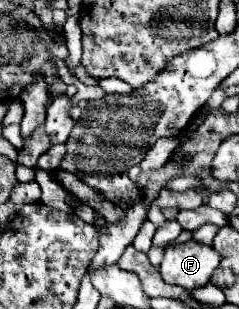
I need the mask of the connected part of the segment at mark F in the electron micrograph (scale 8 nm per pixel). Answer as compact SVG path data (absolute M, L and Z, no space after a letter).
M197 240L173 244L165 248L159 272L165 282L177 284L185 290L205 286L219 266L219 254L213 246L205 246Z

